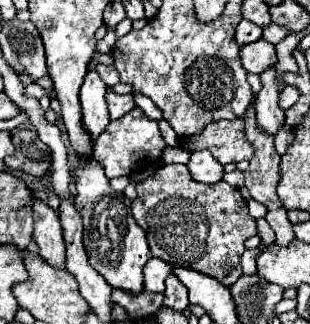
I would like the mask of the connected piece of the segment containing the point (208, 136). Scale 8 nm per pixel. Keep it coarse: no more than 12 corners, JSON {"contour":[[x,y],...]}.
{"contour":[[241,117],[185,137],[185,153],[209,149],[221,163],[251,159]]}

